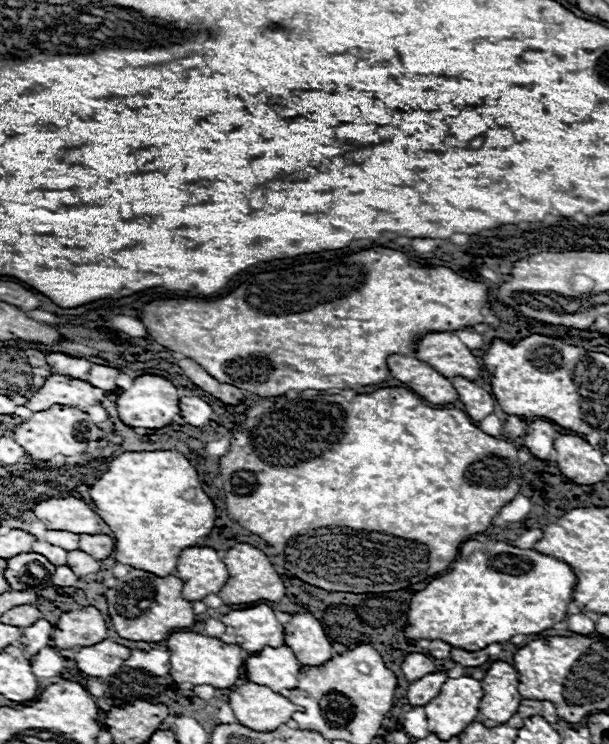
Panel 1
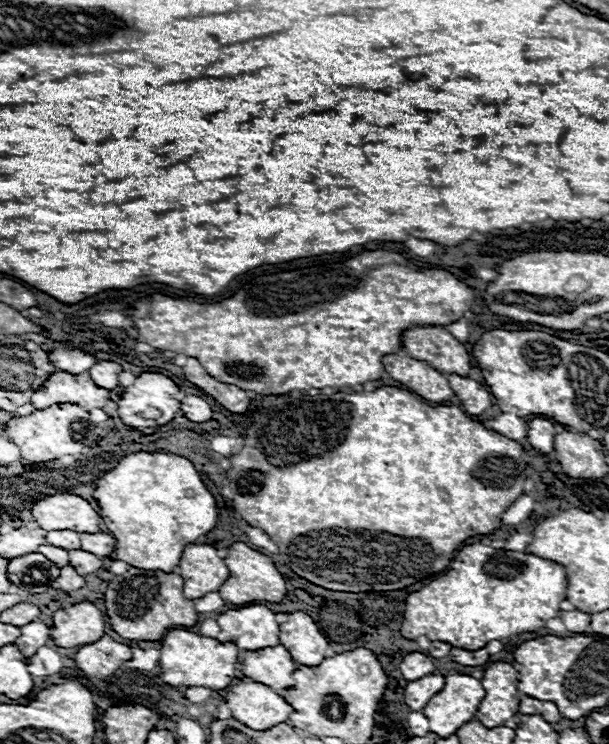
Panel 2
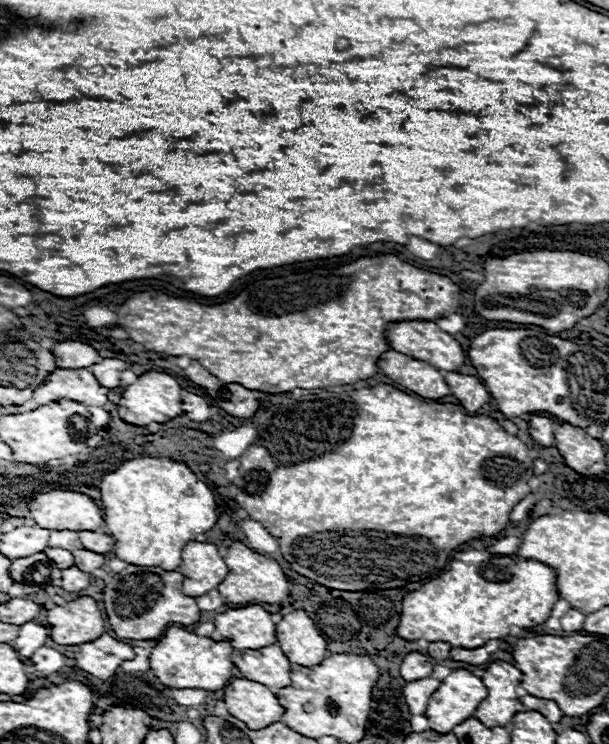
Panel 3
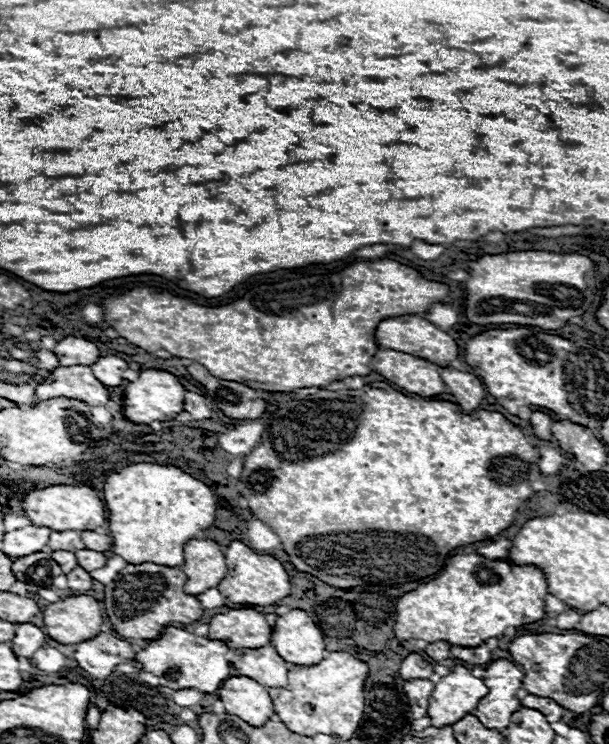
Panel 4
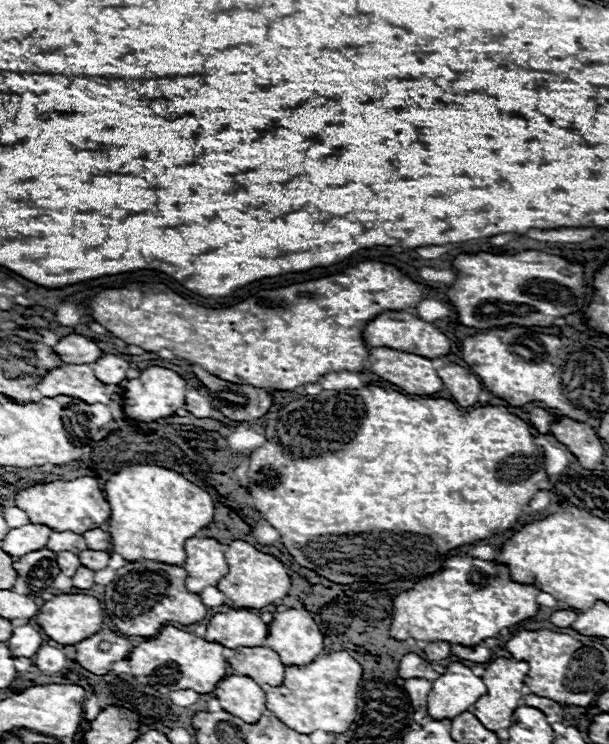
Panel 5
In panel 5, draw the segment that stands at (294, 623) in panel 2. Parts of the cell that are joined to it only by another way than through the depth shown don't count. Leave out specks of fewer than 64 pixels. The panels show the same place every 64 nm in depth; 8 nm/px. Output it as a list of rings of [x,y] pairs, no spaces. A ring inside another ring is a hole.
[[[286,610],[274,614],[268,626],[266,646],[272,648],[282,664],[286,666],[306,666],[318,654],[322,654],[324,640],[318,624],[306,610]]]

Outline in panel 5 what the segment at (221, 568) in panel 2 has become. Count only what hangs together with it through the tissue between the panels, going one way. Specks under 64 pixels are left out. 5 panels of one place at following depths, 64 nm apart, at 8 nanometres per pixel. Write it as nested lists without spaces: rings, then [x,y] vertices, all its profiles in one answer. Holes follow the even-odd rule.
[[[188,538],[184,544],[188,572],[186,590],[202,592],[206,586],[216,586],[222,576],[226,576],[228,566],[224,560],[222,544],[214,538]]]

